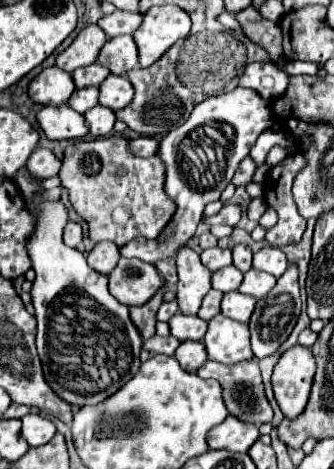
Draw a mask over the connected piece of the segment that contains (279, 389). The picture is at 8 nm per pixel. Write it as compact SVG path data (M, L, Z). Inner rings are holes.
M294 345L280 355L272 373L272 389L284 417L298 417L304 411L314 371L316 361L308 347Z

